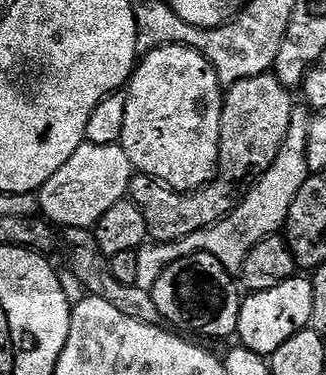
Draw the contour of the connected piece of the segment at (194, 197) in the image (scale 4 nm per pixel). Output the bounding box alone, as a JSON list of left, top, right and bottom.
[127,72,297,243]

